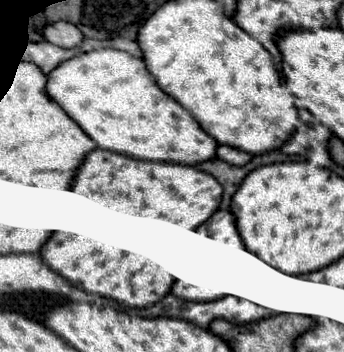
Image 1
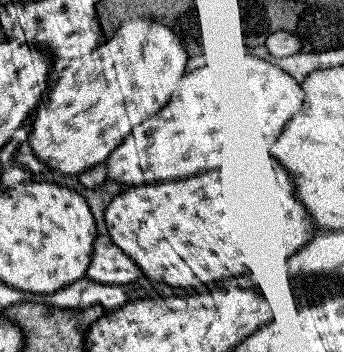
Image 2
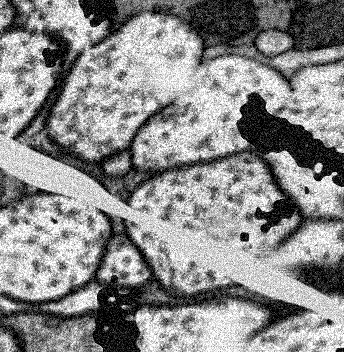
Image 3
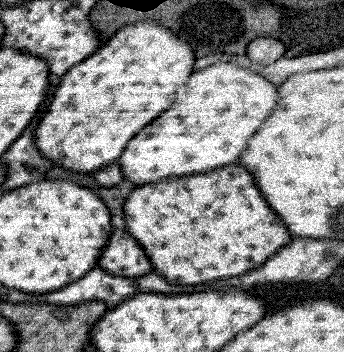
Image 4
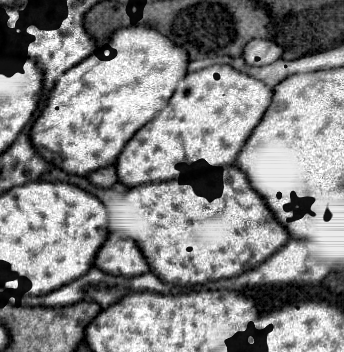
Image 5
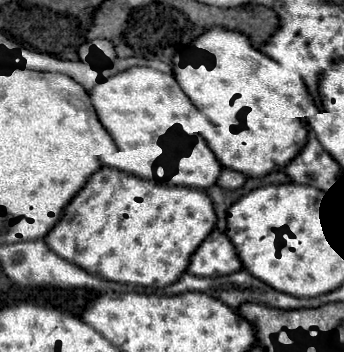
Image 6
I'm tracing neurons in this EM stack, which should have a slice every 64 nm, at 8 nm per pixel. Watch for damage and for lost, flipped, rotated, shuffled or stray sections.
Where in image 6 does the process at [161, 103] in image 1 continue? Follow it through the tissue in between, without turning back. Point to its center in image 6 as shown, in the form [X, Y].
[154, 127]

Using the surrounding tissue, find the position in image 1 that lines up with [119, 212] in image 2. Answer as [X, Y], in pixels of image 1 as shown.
[206, 187]

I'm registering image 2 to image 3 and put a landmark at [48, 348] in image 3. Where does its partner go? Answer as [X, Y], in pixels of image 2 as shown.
[42, 340]

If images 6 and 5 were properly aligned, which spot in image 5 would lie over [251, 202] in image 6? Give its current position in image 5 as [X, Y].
[81, 201]

